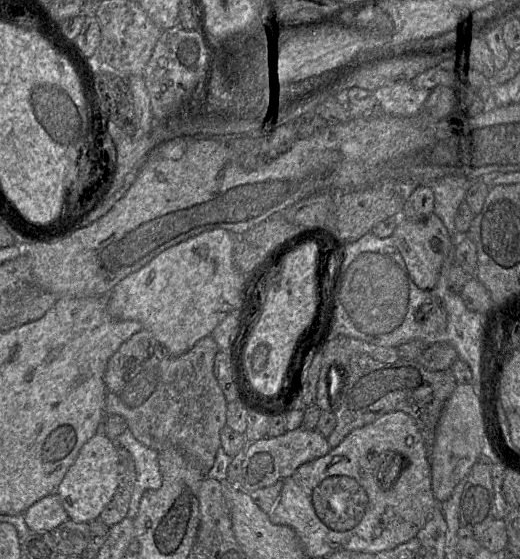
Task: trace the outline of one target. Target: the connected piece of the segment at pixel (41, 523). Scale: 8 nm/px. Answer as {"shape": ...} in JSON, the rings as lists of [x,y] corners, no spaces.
{"shape":[[[55,492],[41,498],[24,512],[24,519],[32,531],[51,531],[69,517],[59,495]]]}

